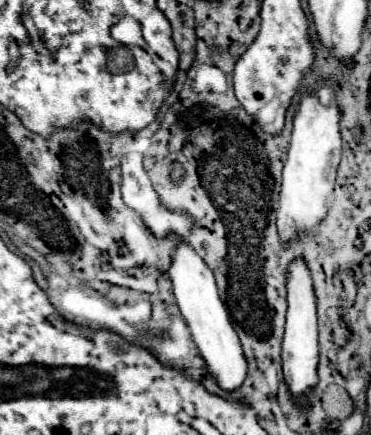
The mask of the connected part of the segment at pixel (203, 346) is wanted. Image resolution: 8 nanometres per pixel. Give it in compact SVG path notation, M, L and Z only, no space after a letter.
M180 243L172 257L170 279L174 283L174 295L176 295L180 313L192 331L192 339L194 339L202 359L206 361L208 373L216 379L216 383L222 391L226 391L226 393L236 391L248 375L248 361L242 351L240 339L230 323L230 317L224 315L224 303L218 295L218 287L216 287L212 271L200 259L200 255L194 253L192 247L188 247L186 243Z

